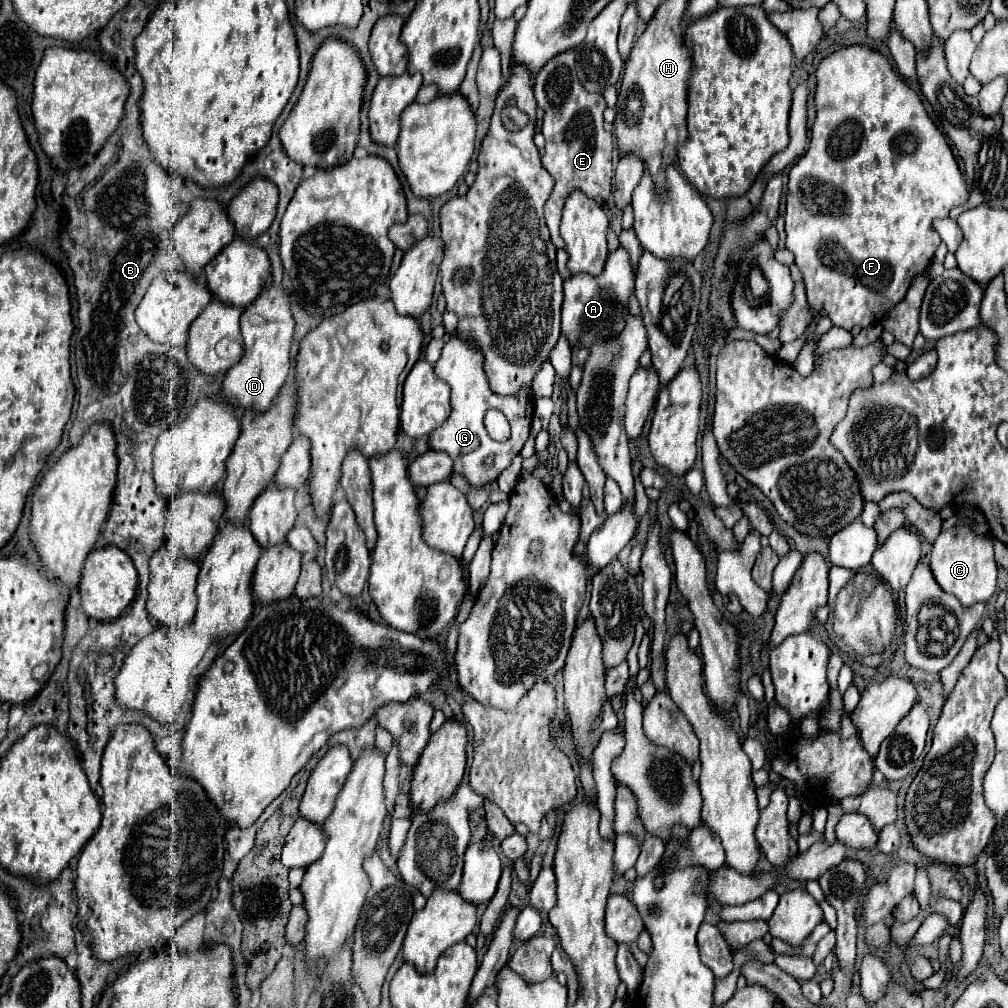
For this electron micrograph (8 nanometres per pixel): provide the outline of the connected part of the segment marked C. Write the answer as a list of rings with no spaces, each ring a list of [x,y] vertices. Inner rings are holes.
[[[957,526],[957,528],[943,530],[933,542],[933,552],[931,552],[931,572],[937,584],[945,592],[957,596],[957,600],[963,606],[987,602],[997,590],[997,584],[995,584],[997,562],[993,556],[993,546],[995,546],[995,538],[979,536],[969,526]]]

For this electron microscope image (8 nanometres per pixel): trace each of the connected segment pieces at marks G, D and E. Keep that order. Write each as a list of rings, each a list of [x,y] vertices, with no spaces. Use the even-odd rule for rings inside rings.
[[[451,336],[443,346],[441,358],[435,364],[435,374],[451,386],[451,414],[449,418],[431,434],[431,450],[441,450],[453,458],[453,474],[461,474],[469,484],[481,486],[497,480],[497,476],[511,464],[511,460],[521,452],[525,440],[529,438],[531,418],[533,418],[533,396],[531,390],[519,390],[515,396],[497,396],[489,390],[489,382],[485,378],[485,370],[481,366],[481,354],[469,346],[469,342],[461,342],[459,336]],[[487,410],[501,410],[511,424],[511,436],[505,442],[495,442],[489,438],[483,418]],[[493,456],[493,466],[487,468],[485,460]]]
[[[273,282],[265,284],[257,300],[251,302],[241,314],[243,356],[223,380],[223,394],[233,400],[241,410],[251,408],[255,412],[265,412],[285,384],[291,370],[289,348],[293,342],[293,330],[295,320],[289,308],[289,294]]]
[[[567,50],[565,54],[557,54],[553,62],[547,62],[541,68],[541,74],[535,78],[535,100],[539,108],[545,110],[543,118],[543,136],[545,136],[545,156],[543,166],[555,180],[555,188],[545,204],[545,222],[551,232],[551,242],[557,250],[565,248],[565,242],[559,234],[559,222],[561,222],[561,210],[565,204],[565,198],[571,190],[579,188],[589,198],[601,196],[603,200],[609,200],[613,190],[613,140],[611,134],[603,130],[603,110],[605,100],[603,96],[589,94],[581,86],[575,70],[575,54],[573,50]],[[585,124],[591,124],[591,136],[585,138],[581,132],[585,130]],[[561,142],[561,146],[557,146]]]

